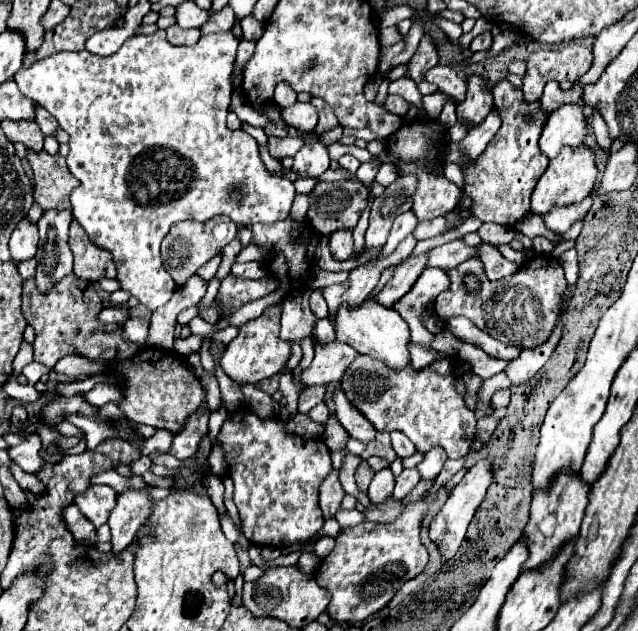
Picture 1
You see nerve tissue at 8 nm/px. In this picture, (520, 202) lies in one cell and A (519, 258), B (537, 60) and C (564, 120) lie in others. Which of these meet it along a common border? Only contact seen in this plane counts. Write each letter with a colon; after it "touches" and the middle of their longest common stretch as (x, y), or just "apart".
A: apart
B: touches (525, 99)
C: touches (539, 139)

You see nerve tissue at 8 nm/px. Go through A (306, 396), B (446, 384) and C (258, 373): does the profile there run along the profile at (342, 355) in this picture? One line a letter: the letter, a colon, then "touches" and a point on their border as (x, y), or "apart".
A: touches (316, 384)
B: touches (345, 370)
C: apart

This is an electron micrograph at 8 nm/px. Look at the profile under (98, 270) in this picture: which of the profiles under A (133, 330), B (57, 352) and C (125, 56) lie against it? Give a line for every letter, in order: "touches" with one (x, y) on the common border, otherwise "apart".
A: apart
B: touches (83, 278)
C: touches (97, 245)

